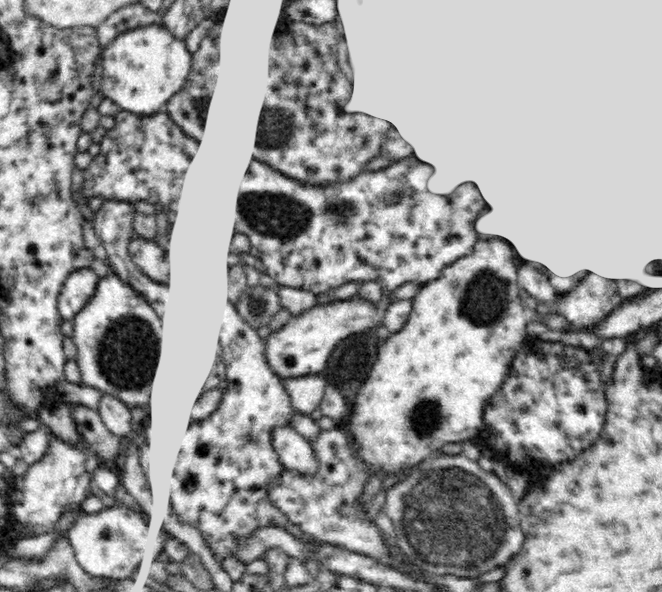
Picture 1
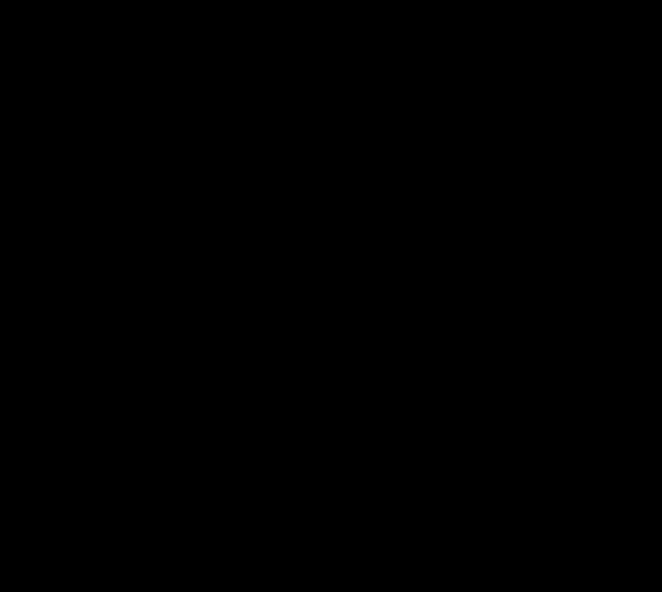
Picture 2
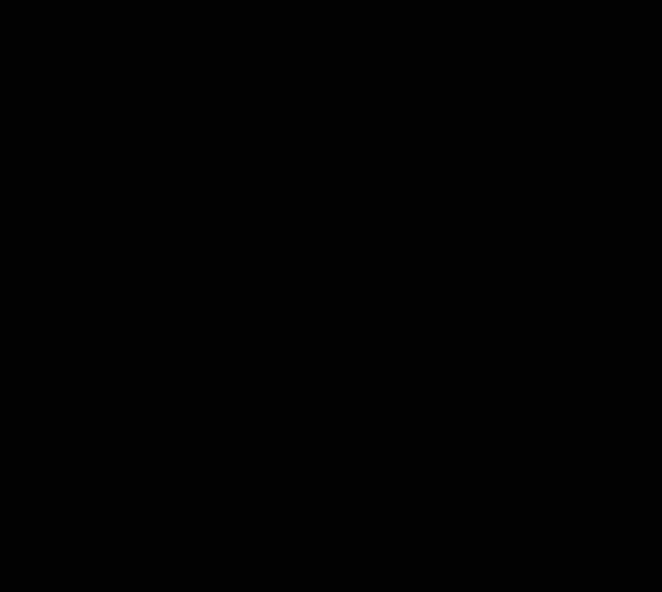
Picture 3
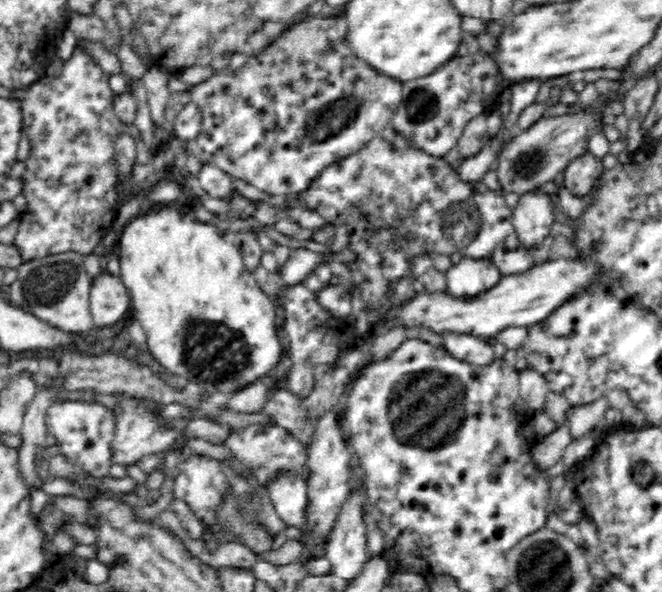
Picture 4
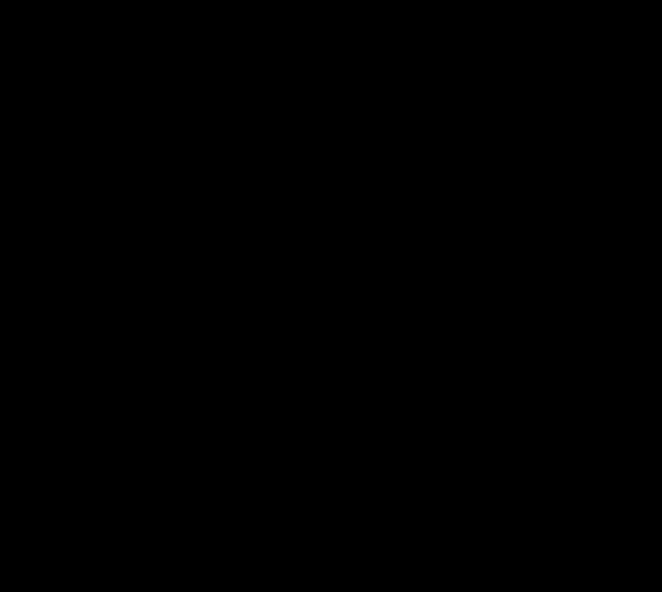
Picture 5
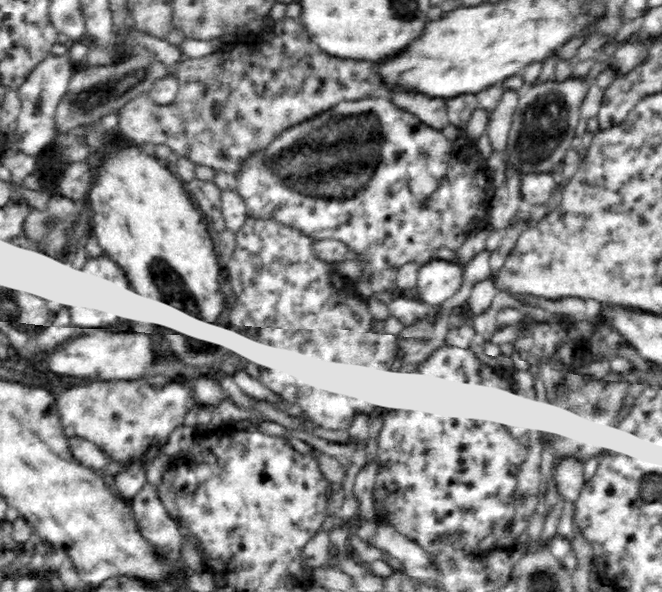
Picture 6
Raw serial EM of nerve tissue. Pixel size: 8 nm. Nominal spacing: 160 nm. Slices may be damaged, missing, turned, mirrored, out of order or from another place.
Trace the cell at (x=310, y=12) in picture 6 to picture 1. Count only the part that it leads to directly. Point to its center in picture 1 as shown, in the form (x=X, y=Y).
(x=143, y=69)

